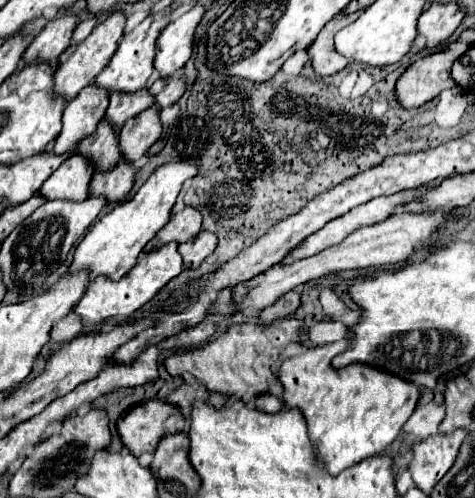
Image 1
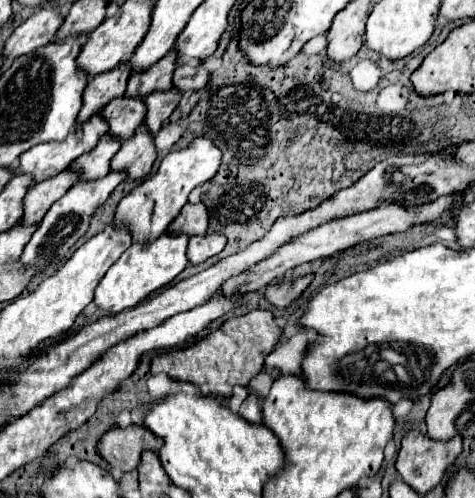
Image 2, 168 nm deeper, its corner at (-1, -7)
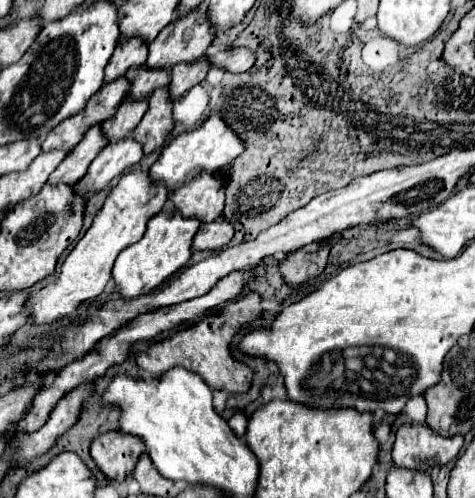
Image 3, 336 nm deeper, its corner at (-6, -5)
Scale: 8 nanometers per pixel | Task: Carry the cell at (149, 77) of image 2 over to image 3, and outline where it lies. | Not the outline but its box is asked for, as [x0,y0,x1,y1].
[145,10,215,70]

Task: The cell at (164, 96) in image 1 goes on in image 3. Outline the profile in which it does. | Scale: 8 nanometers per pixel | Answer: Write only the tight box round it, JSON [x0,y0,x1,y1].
[207,48,255,72]

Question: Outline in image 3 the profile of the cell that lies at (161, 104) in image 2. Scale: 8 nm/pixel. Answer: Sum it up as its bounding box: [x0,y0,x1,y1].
[169,58,209,100]

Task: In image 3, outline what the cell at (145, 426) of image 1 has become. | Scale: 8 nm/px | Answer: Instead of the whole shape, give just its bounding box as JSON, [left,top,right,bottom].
[91,430,145,482]

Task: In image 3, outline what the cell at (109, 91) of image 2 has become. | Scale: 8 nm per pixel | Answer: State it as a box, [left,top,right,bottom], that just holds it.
[105,38,147,84]

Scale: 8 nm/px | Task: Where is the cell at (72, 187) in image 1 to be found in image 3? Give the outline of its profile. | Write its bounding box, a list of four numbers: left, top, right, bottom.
[101,100,147,142]

